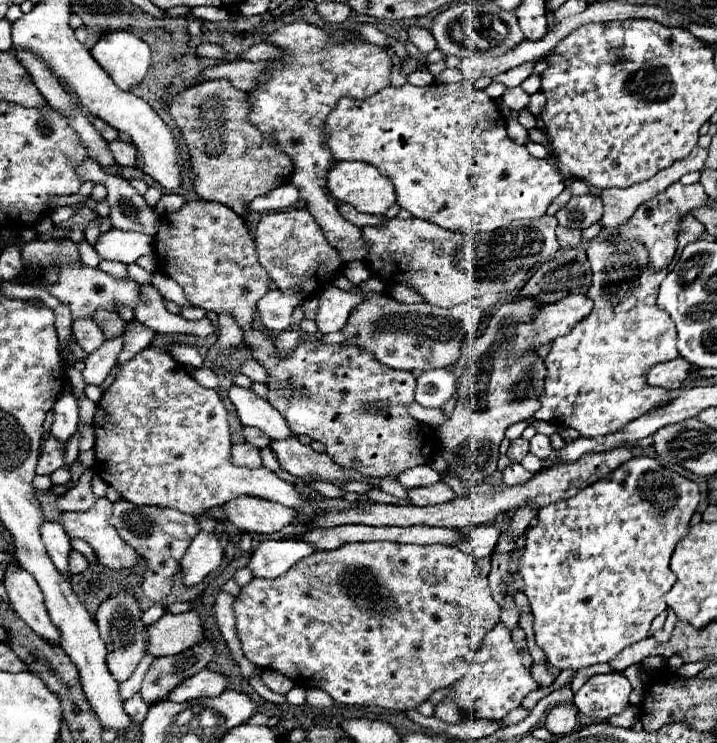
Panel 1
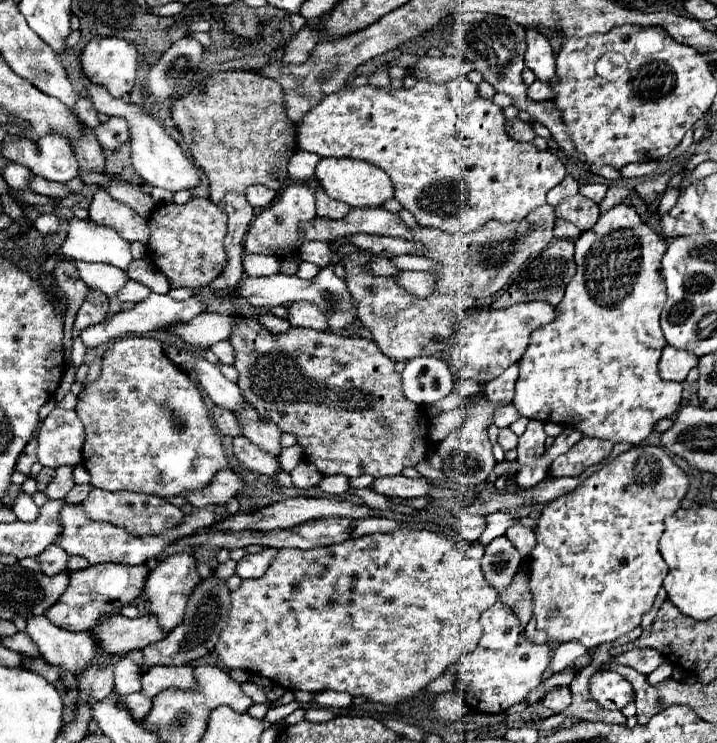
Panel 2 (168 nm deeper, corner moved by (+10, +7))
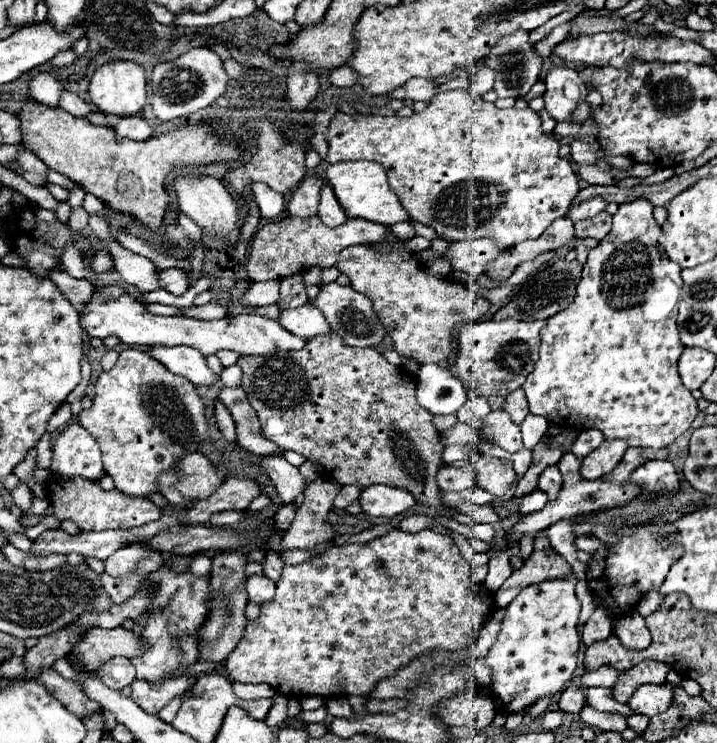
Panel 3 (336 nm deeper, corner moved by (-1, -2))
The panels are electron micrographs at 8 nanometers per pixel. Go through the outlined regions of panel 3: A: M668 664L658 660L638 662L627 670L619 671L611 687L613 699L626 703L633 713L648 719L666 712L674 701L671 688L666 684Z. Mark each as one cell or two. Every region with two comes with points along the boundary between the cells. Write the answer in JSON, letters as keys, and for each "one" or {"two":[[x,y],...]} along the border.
{"A":{"two":[[665,684],[642,683],[628,697],[626,703]]}}

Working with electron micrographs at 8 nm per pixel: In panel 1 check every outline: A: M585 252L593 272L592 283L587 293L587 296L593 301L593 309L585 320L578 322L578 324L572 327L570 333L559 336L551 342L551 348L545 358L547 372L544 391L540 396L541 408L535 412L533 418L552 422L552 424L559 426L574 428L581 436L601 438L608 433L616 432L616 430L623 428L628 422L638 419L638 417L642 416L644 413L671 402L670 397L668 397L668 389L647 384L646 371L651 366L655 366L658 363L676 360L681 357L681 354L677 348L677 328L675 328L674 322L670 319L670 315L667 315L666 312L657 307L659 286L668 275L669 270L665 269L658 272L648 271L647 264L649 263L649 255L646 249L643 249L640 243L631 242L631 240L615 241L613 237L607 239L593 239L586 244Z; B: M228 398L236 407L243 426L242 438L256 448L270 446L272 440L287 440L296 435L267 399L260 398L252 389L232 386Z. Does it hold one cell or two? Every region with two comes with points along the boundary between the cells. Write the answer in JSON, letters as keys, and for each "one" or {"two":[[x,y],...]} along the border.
{"A":"one","B":{"two":[[245,426],[257,427],[271,440]]}}

